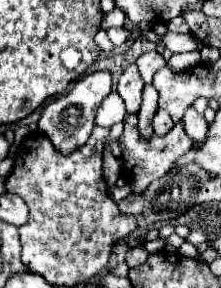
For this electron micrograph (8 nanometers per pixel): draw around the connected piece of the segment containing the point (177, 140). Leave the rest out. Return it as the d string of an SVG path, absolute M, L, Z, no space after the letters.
M128 115L126 121L124 121L124 133L122 133L120 141L122 141L122 157L126 161L126 165L122 167L122 175L130 181L130 185L134 187L134 193L142 193L142 189L146 189L154 179L166 175L172 169L174 161L194 147L194 141L188 137L182 123L176 123L172 127L172 131L162 135L162 137L152 135L150 141L144 141L134 127L134 117L132 115Z

